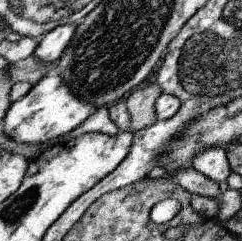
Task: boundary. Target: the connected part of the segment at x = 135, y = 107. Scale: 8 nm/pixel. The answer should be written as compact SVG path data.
M156 83L146 85L128 93L123 99L129 115L130 131L135 132L152 126L157 120L155 116L155 101L162 93Z

